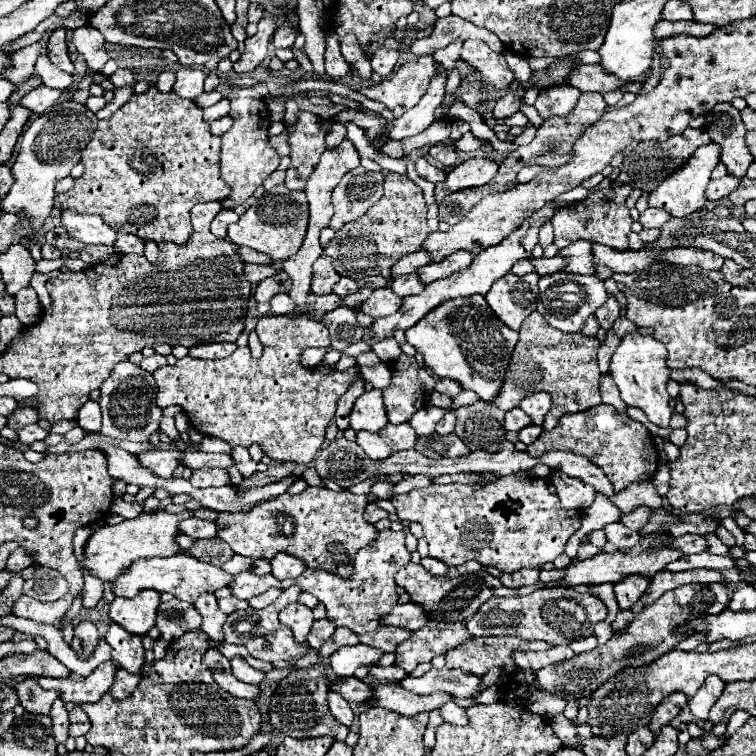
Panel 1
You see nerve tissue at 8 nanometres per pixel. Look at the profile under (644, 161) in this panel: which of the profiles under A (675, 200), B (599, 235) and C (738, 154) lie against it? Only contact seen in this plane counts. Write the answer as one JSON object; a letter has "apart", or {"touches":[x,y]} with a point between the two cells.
{"A":{"touches":[681,167]},"B":{"touches":[624,184]},"C":{"touches":[708,134]}}

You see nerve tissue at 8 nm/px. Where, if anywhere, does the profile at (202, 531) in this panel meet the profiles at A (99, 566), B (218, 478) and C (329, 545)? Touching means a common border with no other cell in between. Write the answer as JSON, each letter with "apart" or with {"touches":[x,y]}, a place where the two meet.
{"A":{"touches":[178,524]},"B":"apart","C":{"touches":[216,528]}}

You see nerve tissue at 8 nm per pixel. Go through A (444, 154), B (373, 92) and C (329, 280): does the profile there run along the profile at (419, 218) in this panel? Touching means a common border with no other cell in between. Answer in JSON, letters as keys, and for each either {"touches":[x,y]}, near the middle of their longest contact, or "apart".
{"A":"apart","B":"apart","C":{"touches":[332,263]}}

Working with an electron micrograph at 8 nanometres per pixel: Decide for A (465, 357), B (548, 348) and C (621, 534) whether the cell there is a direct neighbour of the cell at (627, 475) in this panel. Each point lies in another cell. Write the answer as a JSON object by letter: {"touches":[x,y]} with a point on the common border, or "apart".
{"A":"apart","B":{"touches":[571,413]},"C":"apart"}

